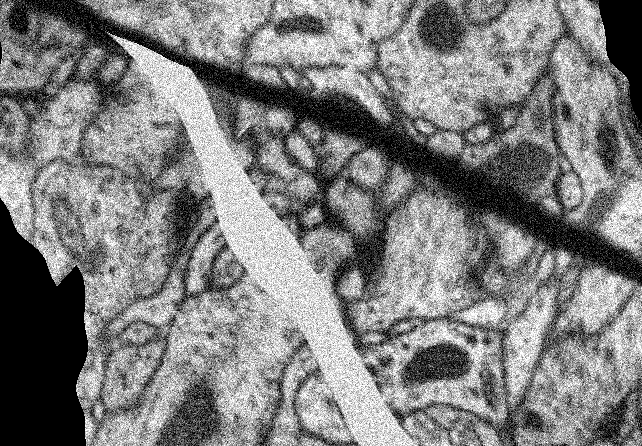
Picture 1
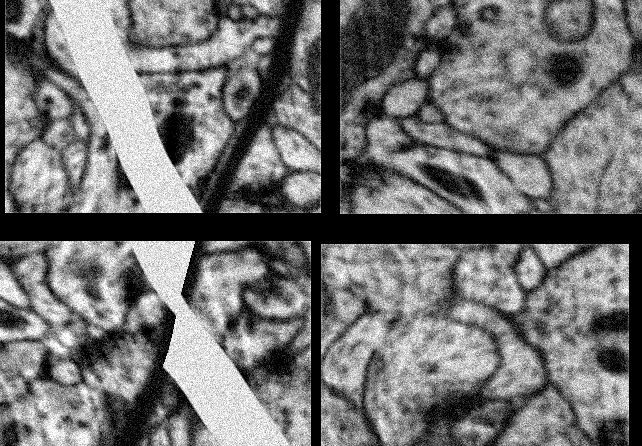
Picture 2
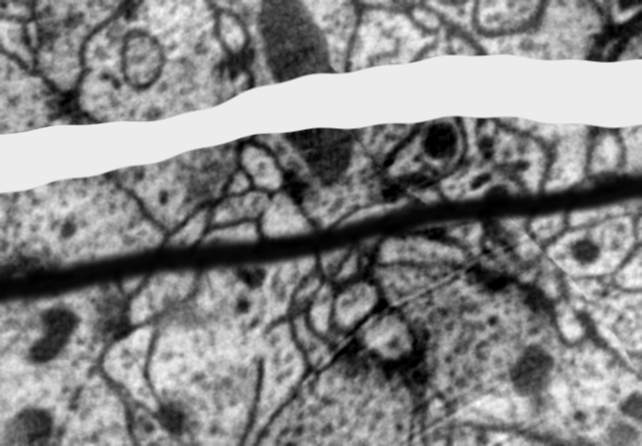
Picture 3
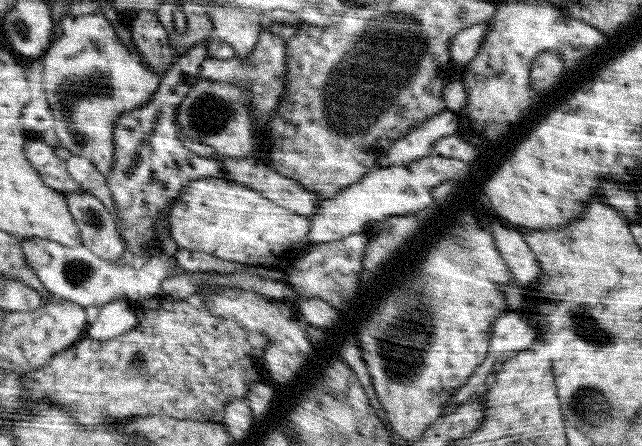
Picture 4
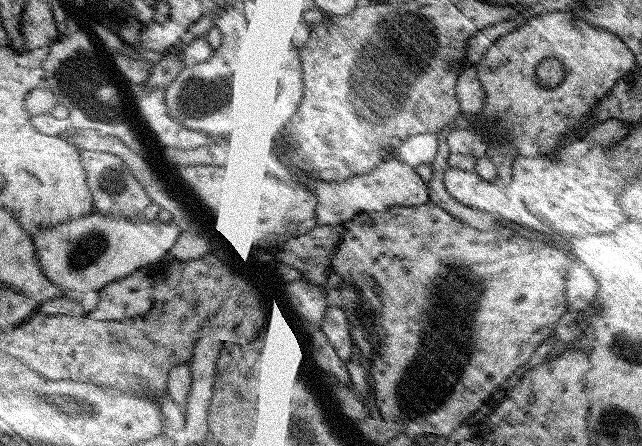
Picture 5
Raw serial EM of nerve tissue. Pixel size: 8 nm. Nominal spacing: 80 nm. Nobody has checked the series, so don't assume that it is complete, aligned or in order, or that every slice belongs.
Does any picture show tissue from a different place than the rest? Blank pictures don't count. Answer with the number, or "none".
none

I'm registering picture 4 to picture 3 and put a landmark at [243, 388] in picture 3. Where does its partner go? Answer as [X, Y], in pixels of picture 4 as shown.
[380, 350]

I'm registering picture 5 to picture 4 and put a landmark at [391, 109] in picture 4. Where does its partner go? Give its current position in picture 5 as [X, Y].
[404, 107]

